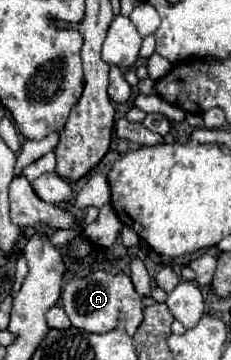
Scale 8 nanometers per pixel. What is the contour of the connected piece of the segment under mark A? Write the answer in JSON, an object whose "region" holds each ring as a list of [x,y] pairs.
{"region":[[[96,271],[82,279],[72,279],[62,289],[62,309],[70,323],[86,333],[108,333],[118,327],[120,315],[126,319],[126,331],[132,335],[142,321],[142,297],[134,291],[128,275]]]}

